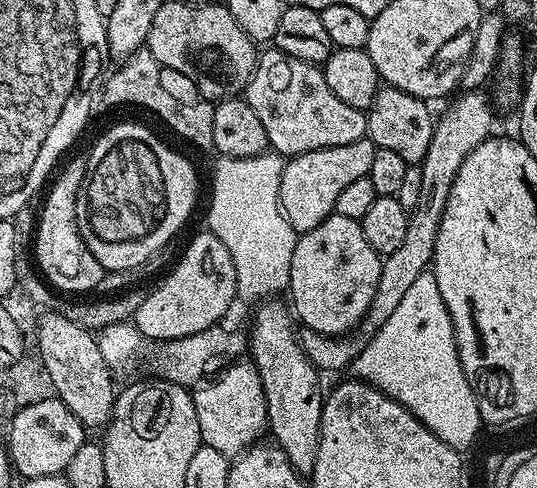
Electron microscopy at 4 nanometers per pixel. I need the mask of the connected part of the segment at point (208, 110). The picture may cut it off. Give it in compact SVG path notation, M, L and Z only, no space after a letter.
M148 48L135 51L118 66L121 67L105 82L107 105L142 106L143 109L158 114L179 137L186 138L187 141L194 142L197 146L212 147L214 103L200 96L194 96L193 85L191 80L187 80L187 76L161 67L159 60L155 60L155 56L151 56Z

